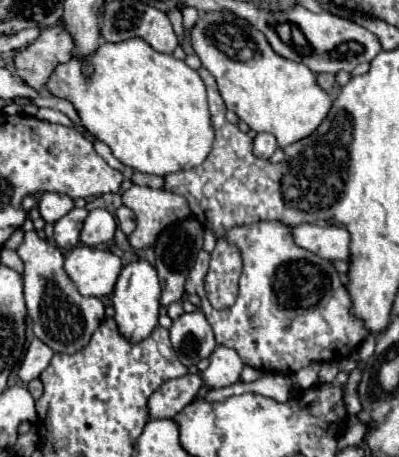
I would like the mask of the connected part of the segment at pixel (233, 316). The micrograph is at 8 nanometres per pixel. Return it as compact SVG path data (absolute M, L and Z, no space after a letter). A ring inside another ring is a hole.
M278 221L234 225L226 233L226 241L240 249L244 263L236 303L224 311L218 311L208 303L204 277L208 273L210 253L204 249L200 249L186 279L186 293L202 299L200 309L214 329L216 343L232 347L244 365L260 371L292 375L314 361L342 361L352 355L368 335L364 325L350 315L350 297L334 265L316 253L294 245L288 225Z

